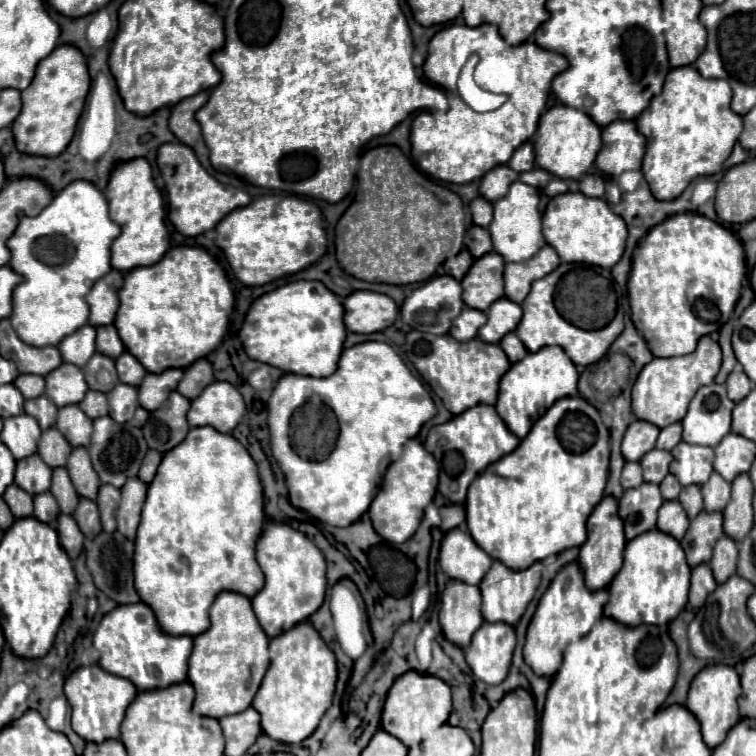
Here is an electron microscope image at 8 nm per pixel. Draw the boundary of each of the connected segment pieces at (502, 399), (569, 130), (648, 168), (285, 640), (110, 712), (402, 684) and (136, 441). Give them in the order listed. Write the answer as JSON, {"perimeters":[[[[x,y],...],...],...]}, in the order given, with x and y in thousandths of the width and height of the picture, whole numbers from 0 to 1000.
{"perimeters":[[[[717,459],[709,467],[698,467],[688,480],[680,480],[661,501],[661,520],[656,530],[656,544],[672,562],[672,567],[685,578],[696,578],[701,565],[714,549],[738,528],[765,522],[765,491],[762,483],[746,470],[743,459]]],[[[733,139],[714,155],[704,189],[712,221],[741,237],[767,237],[783,224],[788,202],[796,194],[796,171],[770,147],[751,139]]],[[[894,89],[884,97],[878,118],[841,157],[854,181],[849,229],[868,263],[894,263],[915,237],[955,224],[981,173],[981,155],[966,144],[968,118],[960,104],[931,104],[921,89]]],[[[407,821],[392,824],[392,829],[386,829],[386,835],[376,835],[376,840],[354,843],[354,869],[354,888],[349,890],[349,901],[333,927],[333,935],[344,943],[344,959],[352,972],[373,983],[397,983],[421,962],[429,940],[437,935],[444,906],[444,869]]],[[[130,877],[103,882],[85,903],[85,919],[95,935],[95,964],[111,980],[135,983],[138,978],[156,978],[164,940],[169,938],[169,930],[175,930],[180,917],[183,914],[175,901],[140,890]]],[[[537,888],[521,901],[511,919],[505,938],[505,964],[526,975],[537,988],[542,988],[548,983],[561,980],[571,967],[585,962],[593,954],[595,938],[598,938],[595,909],[585,898],[553,888]]],[[[140,549],[124,557],[124,573],[122,573],[122,586],[116,597],[132,636],[146,639],[151,644],[161,644],[169,631],[177,631],[183,626],[185,612],[196,597],[196,589],[190,586],[188,567],[175,565],[172,560],[153,560],[148,552]]]]}

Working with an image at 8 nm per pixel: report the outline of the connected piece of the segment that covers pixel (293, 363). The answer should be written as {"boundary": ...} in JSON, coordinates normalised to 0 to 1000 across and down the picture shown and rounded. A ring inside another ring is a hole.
{"boundary":[[[389,372],[341,393],[331,403],[315,443],[331,475],[368,485],[376,493],[434,499],[444,491],[458,448],[455,406],[429,374]]]}

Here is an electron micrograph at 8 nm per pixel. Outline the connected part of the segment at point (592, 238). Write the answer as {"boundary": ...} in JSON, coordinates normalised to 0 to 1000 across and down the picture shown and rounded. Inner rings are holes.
{"boundary":[[[767,253],[743,255],[725,266],[717,284],[717,306],[725,324],[735,329],[746,348],[778,348],[791,353],[812,353],[828,321],[828,295],[820,284],[810,282],[799,263],[767,258]]]}

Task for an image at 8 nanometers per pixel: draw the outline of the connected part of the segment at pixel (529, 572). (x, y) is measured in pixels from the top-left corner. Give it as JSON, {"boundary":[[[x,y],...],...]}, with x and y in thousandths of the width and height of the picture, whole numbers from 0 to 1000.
{"boundary":[[[653,742],[646,761],[640,761],[640,766],[635,769],[640,819],[648,824],[667,821],[667,824],[683,827],[709,784],[709,776],[714,771],[714,758],[717,758],[717,745],[706,745],[704,750],[698,750],[693,755],[677,755],[672,750],[667,750],[661,742]]]}

